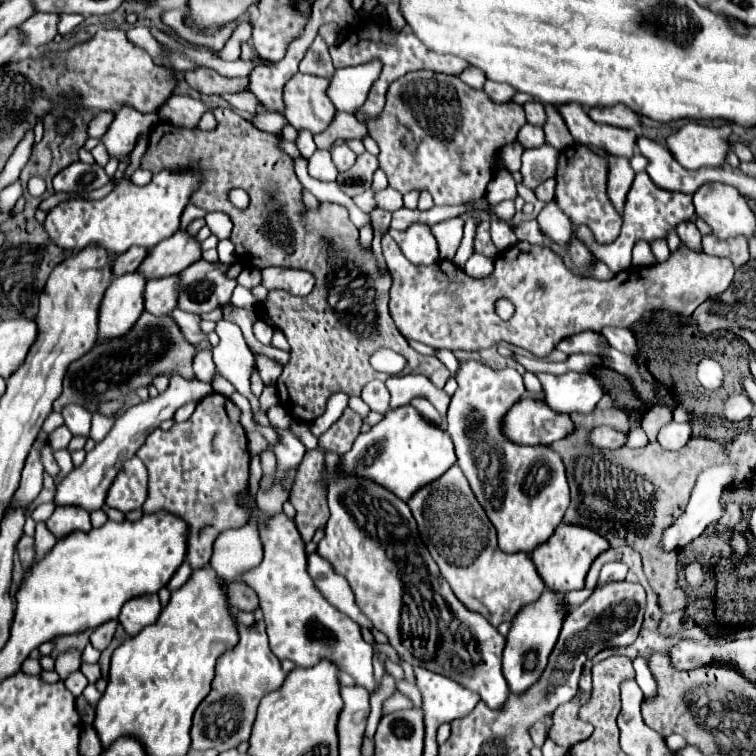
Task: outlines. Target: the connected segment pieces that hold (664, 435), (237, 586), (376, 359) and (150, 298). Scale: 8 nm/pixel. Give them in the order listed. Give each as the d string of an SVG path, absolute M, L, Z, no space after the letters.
M672 420L668 426L664 426L660 430L658 442L666 450L678 450L678 448L682 448L690 440L690 434L692 434L692 428L688 424L676 424Z
M230 582L230 584L226 584L226 596L228 596L230 606L236 608L236 610L256 612L258 606L260 606L258 594L250 586L246 586L242 582Z
M380 348L380 350L376 350L376 352L372 354L370 364L372 364L372 368L374 368L376 372L386 372L386 374L390 374L390 376L396 376L396 374L400 374L400 372L404 370L406 358L400 356L398 352L390 350L390 348Z
M166 276L166 278L154 278L148 280L146 284L146 292L144 292L144 306L148 312L154 314L170 314L176 304L178 304L178 284L180 284L180 276Z

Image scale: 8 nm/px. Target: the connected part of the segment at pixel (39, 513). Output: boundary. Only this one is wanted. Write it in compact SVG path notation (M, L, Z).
M44 503L37 506L32 514L31 517L38 523L42 521L46 521L54 512L55 506L53 503Z

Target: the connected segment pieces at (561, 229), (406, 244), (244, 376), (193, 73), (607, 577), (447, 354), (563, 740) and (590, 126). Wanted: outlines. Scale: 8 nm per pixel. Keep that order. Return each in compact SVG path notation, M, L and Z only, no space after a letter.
M550 200L550 202L542 208L542 212L540 212L537 217L537 221L540 230L542 230L542 234L550 236L556 244L558 244L558 242L568 244L568 240L570 240L570 236L572 236L572 225L568 216L566 216L560 208L556 208L556 206L558 206L556 200Z
M414 224L404 232L390 230L388 234L396 240L400 250L412 264L428 266L438 260L438 244L434 236L430 236L430 228L426 224Z
M220 320L216 326L216 334L220 336L220 344L216 348L212 348L214 352L214 362L218 366L218 372L234 384L234 388L246 396L252 404L252 412L256 414L256 422L262 426L270 426L274 428L266 414L260 410L258 398L252 394L250 390L250 374L252 374L252 366L256 364L252 352L246 346L246 340L240 332L240 328L230 322L230 320Z
M196 68L184 72L186 82L196 88L200 94L224 94L224 92L242 92L248 86L248 78L226 78L210 68Z
M614 562L614 564L606 564L600 572L600 582L614 582L614 580L624 580L626 576L626 566L622 562Z
M438 350L436 356L438 356L438 358L440 358L448 368L450 368L452 374L456 374L456 370L458 370L458 358L456 358L450 350Z
M578 690L570 702L562 704L562 708L554 712L550 738L556 744L576 744L578 740L586 740L586 736L594 732L594 726L578 716L578 710L588 702L590 702L590 692Z
M560 104L562 114L572 138L578 144L594 144L614 156L632 158L638 134L626 128L614 128L608 124L594 124L580 104Z

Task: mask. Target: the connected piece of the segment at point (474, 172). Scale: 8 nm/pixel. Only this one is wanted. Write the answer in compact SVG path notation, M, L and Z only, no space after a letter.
M418 70L394 80L386 92L386 104L382 114L366 120L368 134L376 140L380 154L380 168L388 176L390 188L406 194L410 190L426 190L432 194L436 206L464 204L486 196L486 184L494 176L494 154L502 146L516 140L518 130L526 124L524 108L514 102L492 102L482 90L466 86L462 80L450 74L438 74L430 70Z

